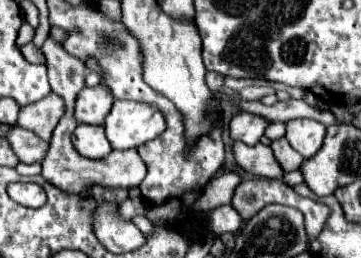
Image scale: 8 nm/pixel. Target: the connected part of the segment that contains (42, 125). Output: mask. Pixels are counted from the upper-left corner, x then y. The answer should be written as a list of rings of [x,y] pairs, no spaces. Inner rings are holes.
[[[52,92],[50,96],[42,98],[40,102],[20,108],[18,124],[22,128],[28,128],[28,130],[36,132],[46,142],[50,142],[52,130],[56,128],[62,114],[64,114],[64,102],[62,102],[62,98],[58,94]]]

